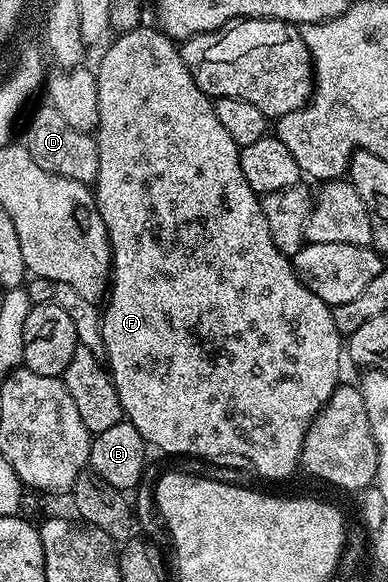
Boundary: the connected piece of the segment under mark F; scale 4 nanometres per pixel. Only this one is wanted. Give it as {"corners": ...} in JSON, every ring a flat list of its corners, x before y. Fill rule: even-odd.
{"corners":[[141,25,132,28,131,31,117,34,115,36,117,39,105,49,104,56,100,59,100,67,97,66,95,68,96,84,98,85,98,125,94,132,94,138,96,148,98,149,98,173,94,177,94,194,96,196,96,208,106,225,108,244,112,250,110,290,107,292,106,302,103,304,100,316,106,370,111,375,112,384,118,393,118,401,124,410,124,419,132,423,134,429,138,429,138,433,142,433,144,442,149,448,157,447,158,450,165,451,168,455,197,455,200,459,213,459,216,463,225,463,226,466,237,467,240,471,253,471,254,474,261,475,264,479,288,479,300,467,300,450,304,444,308,426,312,424,313,419,316,418,316,414,327,405,328,398,335,393,338,384,341,382,340,355,342,359,342,336,332,316,333,308,324,303,322,297,314,294,299,279,296,275,295,267,292,266,291,258,281,253,274,245,274,241,270,237,268,222,260,208,261,196,252,191,246,181,246,177,242,177,240,148,236,146,234,137,230,137,230,133,226,133,226,125,222,125,222,121,218,121,215,102,213,102,206,92,198,89,194,77,190,77,190,69,186,69,186,65,180,56,180,47,173,40,169,39,163,31,157,29,155,26,152,27]]}

